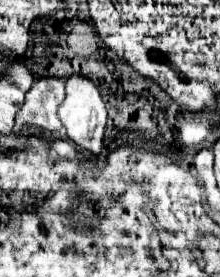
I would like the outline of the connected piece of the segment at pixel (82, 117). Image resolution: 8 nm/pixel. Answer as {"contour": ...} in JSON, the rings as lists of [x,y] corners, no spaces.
{"contour":[[[72,74],[70,78],[66,78],[66,98],[58,110],[58,116],[62,124],[66,126],[68,138],[74,140],[74,144],[78,144],[82,150],[88,150],[92,154],[102,152],[104,148],[102,138],[104,138],[104,128],[106,128],[106,106],[96,84],[90,78],[82,74]]]}

